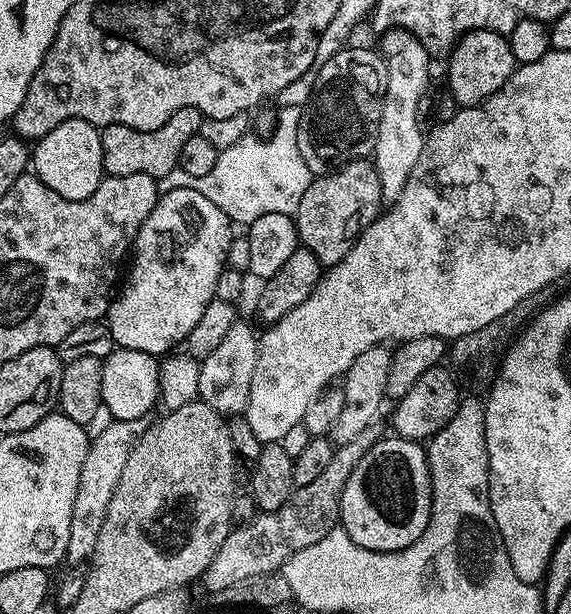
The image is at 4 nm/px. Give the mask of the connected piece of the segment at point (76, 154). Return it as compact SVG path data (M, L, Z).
M70 119L53 133L45 133L33 147L33 171L40 181L49 185L53 193L61 193L69 201L81 201L92 195L104 179L103 154L101 153L100 128L89 121Z

